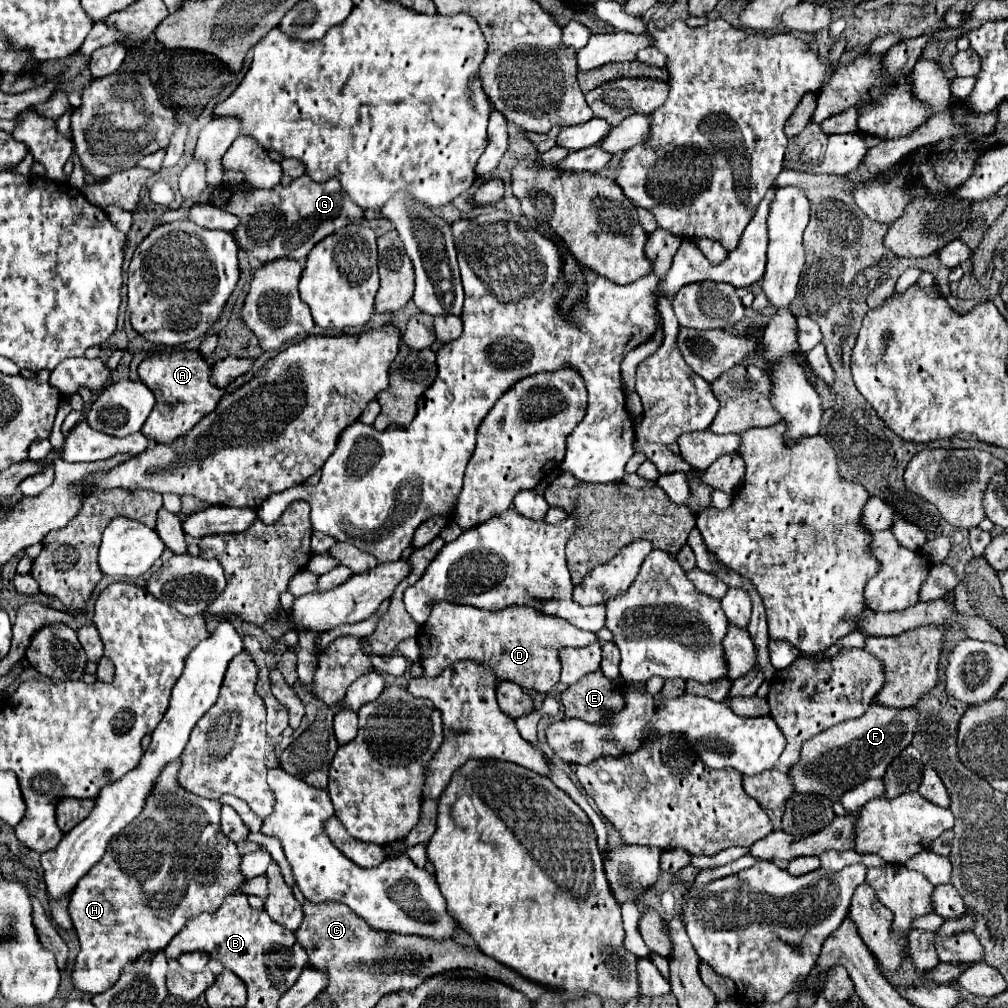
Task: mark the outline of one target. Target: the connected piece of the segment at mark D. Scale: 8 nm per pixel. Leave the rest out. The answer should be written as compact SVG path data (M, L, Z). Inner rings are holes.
M436 602L428 622L418 632L420 664L424 676L438 676L448 664L460 658L484 660L496 670L500 680L512 680L526 690L548 694L560 680L558 650L566 646L588 646L598 642L594 632L580 630L558 616L544 616L532 608L502 608L500 612L484 612L480 608Z

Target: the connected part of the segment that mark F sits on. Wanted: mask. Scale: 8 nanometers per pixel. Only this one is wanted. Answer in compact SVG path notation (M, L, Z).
M872 704L864 716L832 726L830 730L814 736L802 746L800 764L792 766L788 774L794 780L796 792L814 792L838 800L844 792L858 786L868 778L882 778L888 764L898 756L914 738L918 724L916 708L884 708Z

